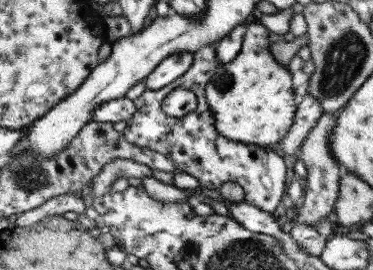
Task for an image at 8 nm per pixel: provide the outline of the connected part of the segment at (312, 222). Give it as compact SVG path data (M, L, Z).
M336 111L334 113L321 113L316 123L314 123L314 127L310 129L308 135L305 135L302 145L297 150L296 157L304 163L306 173L304 201L302 200L302 204L298 205L296 216L292 220L293 223L306 225L306 227L314 227L324 217L328 216L332 218L334 203L337 201L339 195L338 181L340 179L340 167L334 161L334 157L330 155L328 138L330 138L332 126L336 124L336 115Z

